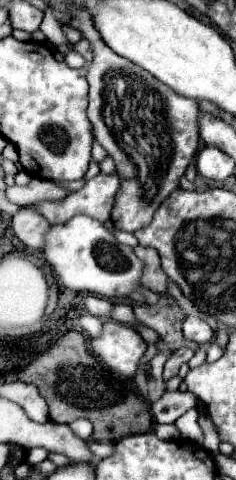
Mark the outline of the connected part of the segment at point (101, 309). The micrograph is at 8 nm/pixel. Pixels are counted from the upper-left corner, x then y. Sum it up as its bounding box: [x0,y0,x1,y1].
[84,295,112,319]

